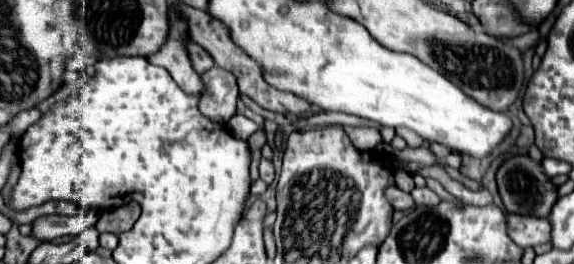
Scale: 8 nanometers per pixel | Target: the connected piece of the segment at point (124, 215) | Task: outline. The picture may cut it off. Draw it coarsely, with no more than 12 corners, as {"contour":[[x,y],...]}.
{"contour":[[140,205],[106,211],[98,223],[98,233],[120,235],[128,231],[140,215]]}

